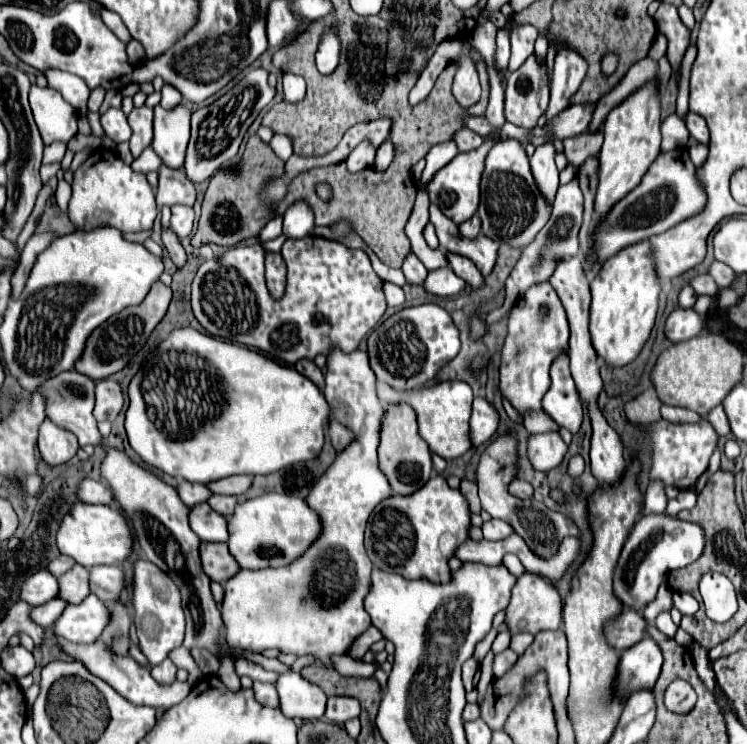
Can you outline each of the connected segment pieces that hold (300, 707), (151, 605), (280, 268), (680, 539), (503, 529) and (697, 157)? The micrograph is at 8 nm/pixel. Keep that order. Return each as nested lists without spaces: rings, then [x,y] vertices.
[[[299,672],[281,674],[275,682],[279,694],[279,710],[287,718],[319,720],[325,714],[327,696],[321,688],[313,686]]]
[[[137,560],[133,566],[133,620],[137,628],[137,638],[141,652],[149,658],[151,666],[167,658],[167,654],[181,646],[185,630],[181,630],[181,594],[177,584],[161,568],[153,566],[149,560]]]
[[[265,252],[265,280],[269,294],[275,300],[279,300],[285,294],[285,282],[287,282],[287,266],[281,254]]]
[[[649,514],[643,516],[635,528],[631,530],[613,576],[613,594],[615,598],[637,612],[641,612],[649,602],[655,600],[657,588],[665,582],[669,570],[683,568],[697,560],[703,552],[705,538],[703,530],[691,522],[679,522],[677,518],[669,518],[665,514]]]
[[[503,520],[483,522],[481,530],[483,530],[483,538],[485,538],[485,540],[503,540],[505,536],[513,534],[513,528],[511,528],[509,524],[505,524]]]
[[[689,138],[687,152],[689,152],[689,156],[691,156],[691,160],[693,160],[695,166],[701,166],[707,160],[707,146],[699,144],[695,138]]]

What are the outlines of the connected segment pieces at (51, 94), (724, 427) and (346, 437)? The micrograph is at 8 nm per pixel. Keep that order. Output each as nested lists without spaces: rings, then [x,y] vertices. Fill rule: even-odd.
[[[33,86],[29,102],[45,146],[57,140],[67,144],[77,134],[77,112],[57,90]]]
[[[715,406],[709,414],[707,414],[707,418],[705,418],[711,426],[713,426],[713,430],[717,432],[717,436],[721,438],[721,436],[727,436],[731,430],[729,430],[729,422],[727,422],[727,416],[725,416],[725,412],[723,412],[723,408],[721,406]]]
[[[329,418],[327,434],[329,434],[331,444],[333,444],[333,448],[335,448],[337,452],[341,452],[341,450],[343,450],[343,448],[353,440],[351,430],[347,430],[343,424],[339,424],[339,422],[337,422],[337,420],[333,420],[333,418]]]

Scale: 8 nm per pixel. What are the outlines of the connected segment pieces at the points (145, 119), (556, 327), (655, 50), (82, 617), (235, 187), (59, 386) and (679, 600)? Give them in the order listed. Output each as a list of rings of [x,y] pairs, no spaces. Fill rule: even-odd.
[[[133,108],[133,112],[129,114],[129,126],[133,130],[133,136],[129,140],[131,154],[133,158],[137,158],[151,144],[153,138],[153,108]]]
[[[549,282],[531,286],[513,306],[507,320],[507,338],[501,350],[501,394],[523,414],[525,410],[541,410],[541,398],[549,390],[549,366],[557,354],[567,352],[569,324],[561,300]]]
[[[657,36],[655,38],[655,42],[653,42],[653,46],[651,46],[651,50],[649,50],[649,58],[653,58],[655,62],[665,54],[665,50],[667,50],[667,40],[665,40],[665,36]]]
[[[89,594],[81,604],[65,606],[61,618],[53,624],[53,634],[73,644],[91,644],[105,624],[109,624],[109,610],[95,594]]]
[[[251,136],[243,154],[243,164],[239,170],[221,170],[217,172],[209,188],[205,192],[203,200],[203,210],[199,218],[199,226],[195,236],[191,238],[193,246],[203,246],[203,244],[219,244],[219,246],[235,246],[241,240],[249,240],[259,236],[259,230],[269,222],[271,218],[271,208],[263,206],[261,200],[261,190],[265,184],[273,178],[279,178],[285,174],[285,162],[275,156],[275,152],[269,148],[269,144],[261,142],[261,138]]]
[[[67,370],[67,372],[61,372],[55,378],[47,380],[39,390],[41,390],[41,394],[47,400],[47,416],[53,422],[57,422],[59,426],[71,430],[79,438],[79,444],[81,446],[85,446],[85,444],[97,446],[103,440],[99,428],[97,428],[97,420],[93,416],[95,382],[91,378],[79,374],[77,370]]]
[[[675,594],[673,608],[677,608],[681,614],[695,614],[699,610],[699,602],[689,594]]]

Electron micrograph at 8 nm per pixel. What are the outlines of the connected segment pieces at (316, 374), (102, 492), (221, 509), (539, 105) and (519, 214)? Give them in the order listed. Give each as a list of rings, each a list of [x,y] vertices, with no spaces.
[[[299,360],[297,364],[295,364],[295,368],[301,372],[301,374],[305,374],[317,388],[325,388],[325,378],[323,378],[323,372],[315,366],[315,362],[311,362],[311,360]]]
[[[85,478],[79,482],[77,498],[87,504],[111,504],[113,502],[111,490],[103,482],[97,482],[91,478]]]
[[[213,494],[207,504],[209,504],[215,512],[219,512],[219,514],[223,514],[223,516],[227,518],[227,516],[233,514],[233,510],[235,510],[235,506],[237,506],[237,498],[235,498],[235,496],[217,496],[217,494]]]
[[[535,56],[505,78],[505,118],[519,128],[535,128],[549,104],[547,68],[535,62]]]
[[[515,138],[503,140],[489,150],[481,176],[481,202],[477,214],[483,222],[483,234],[497,242],[507,242],[513,248],[527,246],[549,220],[551,208],[535,186],[525,148]]]

